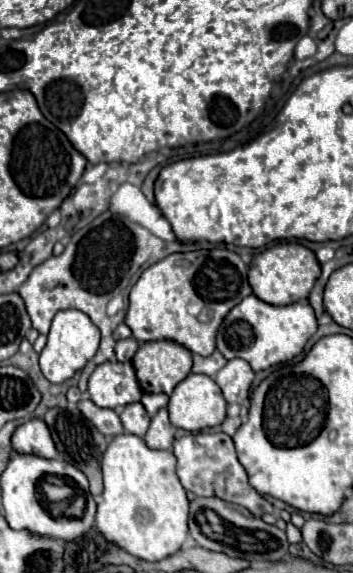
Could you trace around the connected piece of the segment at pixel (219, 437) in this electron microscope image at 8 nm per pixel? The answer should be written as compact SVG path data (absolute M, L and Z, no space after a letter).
M197 432L197 434L181 436L173 442L173 454L177 456L177 476L187 492L193 492L195 496L221 496L223 500L229 500L233 504L247 508L249 512L253 512L253 516L263 516L265 512L273 512L273 506L247 482L247 474L237 460L235 446L233 446L233 440L229 434L225 434L225 432Z

